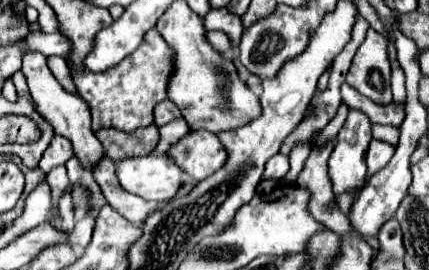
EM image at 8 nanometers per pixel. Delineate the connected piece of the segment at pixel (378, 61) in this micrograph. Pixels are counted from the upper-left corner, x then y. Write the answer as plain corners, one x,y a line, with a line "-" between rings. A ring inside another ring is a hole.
368,30
366,40
360,44
346,82
368,96
376,104
390,104
390,58
388,58
388,40
376,30

